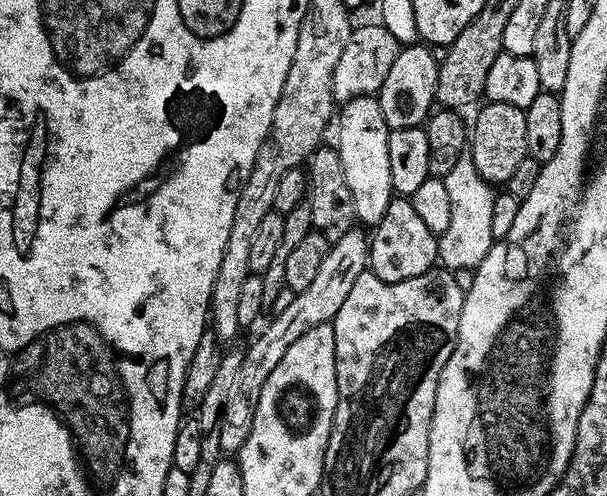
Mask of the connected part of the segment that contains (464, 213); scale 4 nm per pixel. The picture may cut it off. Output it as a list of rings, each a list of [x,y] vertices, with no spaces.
[[[463,154],[460,162],[452,166],[452,174],[445,178],[448,186],[448,199],[452,201],[452,218],[448,222],[448,230],[438,237],[438,260],[446,270],[460,268],[477,268],[493,246],[495,238],[492,234],[492,210],[496,195],[495,185],[491,184],[468,154]]]

